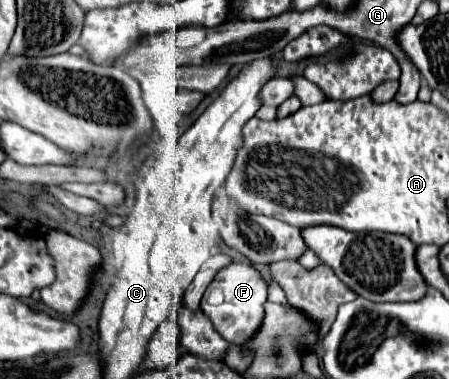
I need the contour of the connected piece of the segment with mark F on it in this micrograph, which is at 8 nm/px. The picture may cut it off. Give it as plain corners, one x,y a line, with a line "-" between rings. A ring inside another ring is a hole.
235,262
227,268
223,268
215,280
211,282
211,286
207,288
203,300
201,300
201,310
209,316
209,320
213,322
215,330
219,330
219,334
229,342
229,344
243,344
247,342
247,338
251,338
251,334
255,334
255,330
259,328
259,322
263,322
263,304
267,302
267,282
263,280
261,272
255,270
251,264
241,264
-
219,288
223,292
223,304
209,304
207,296

